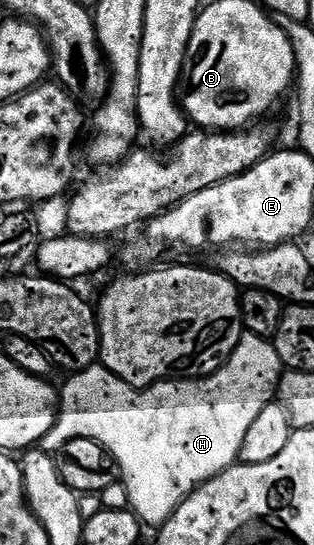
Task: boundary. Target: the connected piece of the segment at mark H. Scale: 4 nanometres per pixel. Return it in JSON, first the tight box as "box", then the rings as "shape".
{"box":[41,333,285,525],"shape":[[[244,333],[237,349],[229,356],[221,369],[197,379],[176,377],[152,387],[130,387],[121,381],[108,367],[96,365],[83,371],[68,374],[67,384],[59,395],[59,410],[53,429],[41,440],[42,450],[57,453],[74,439],[92,439],[102,445],[119,466],[121,482],[131,492],[130,510],[144,525],[162,525],[173,517],[187,496],[221,472],[236,466],[241,441],[261,409],[276,398],[279,381],[285,368],[274,342],[250,333]]]}

